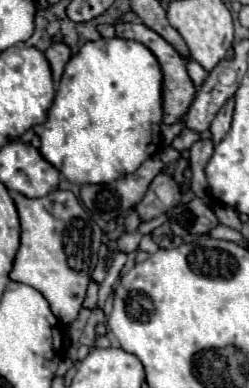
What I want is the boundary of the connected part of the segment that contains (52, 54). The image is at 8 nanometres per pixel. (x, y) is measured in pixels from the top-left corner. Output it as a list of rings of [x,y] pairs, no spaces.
[[[48,48],[46,50],[46,58],[48,58],[50,66],[52,66],[53,80],[58,84],[62,74],[64,74],[66,62],[70,60],[70,48]]]

